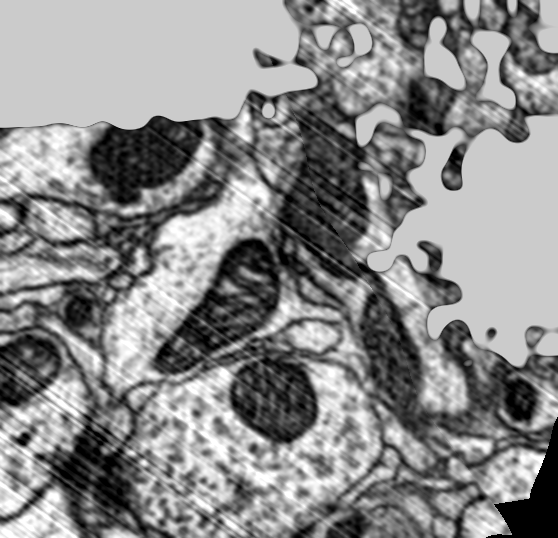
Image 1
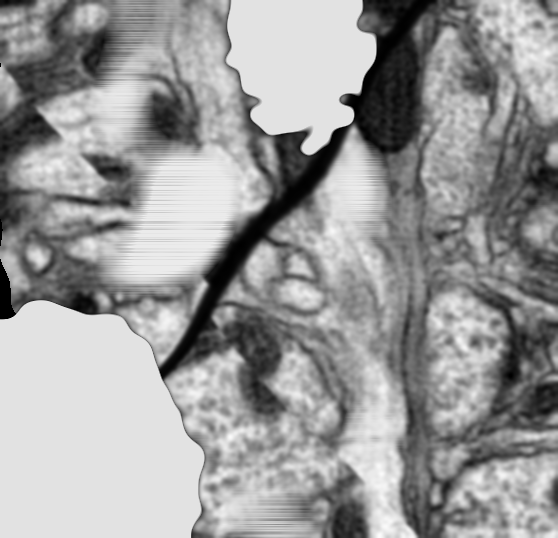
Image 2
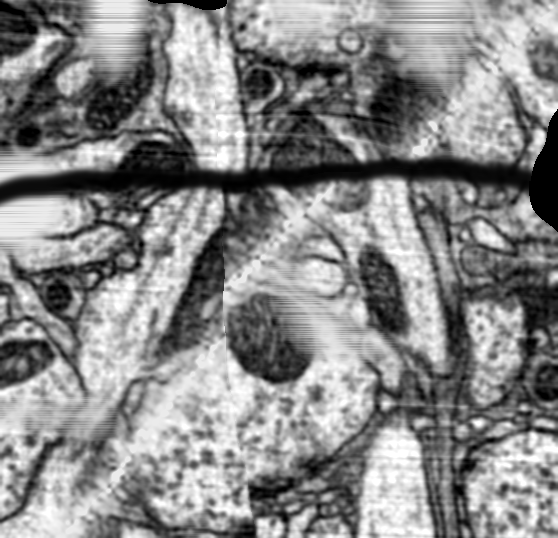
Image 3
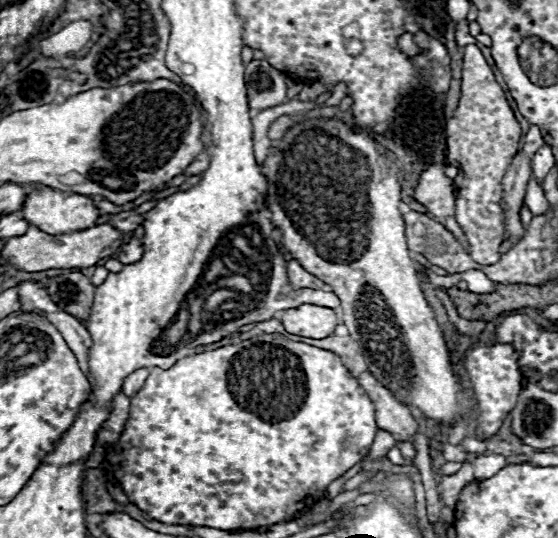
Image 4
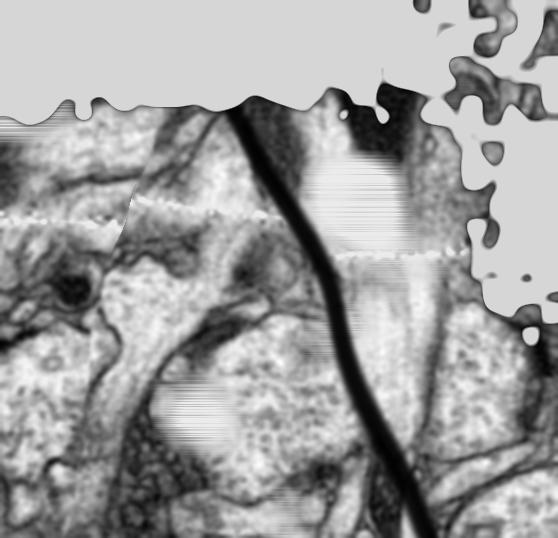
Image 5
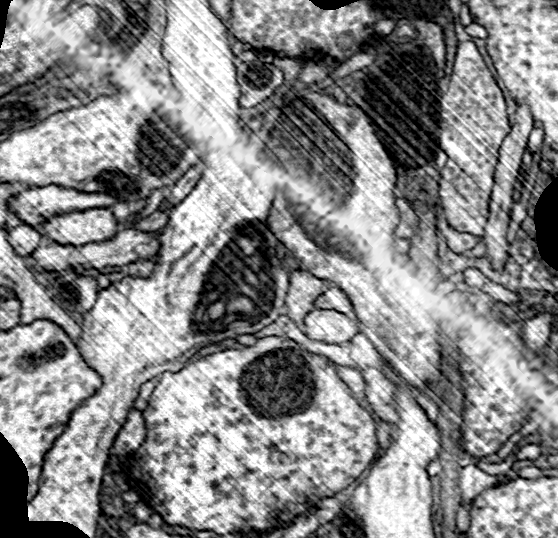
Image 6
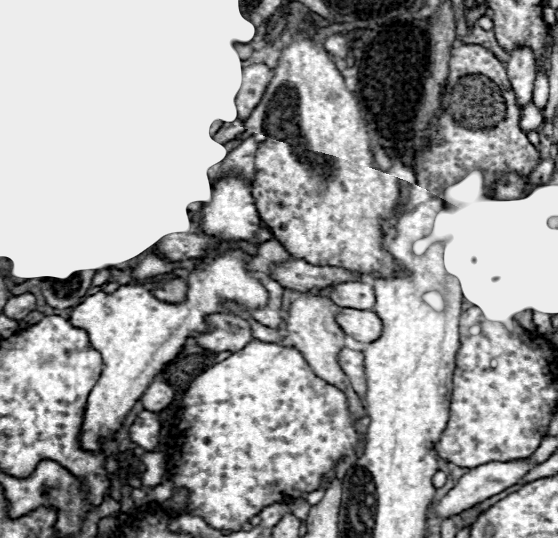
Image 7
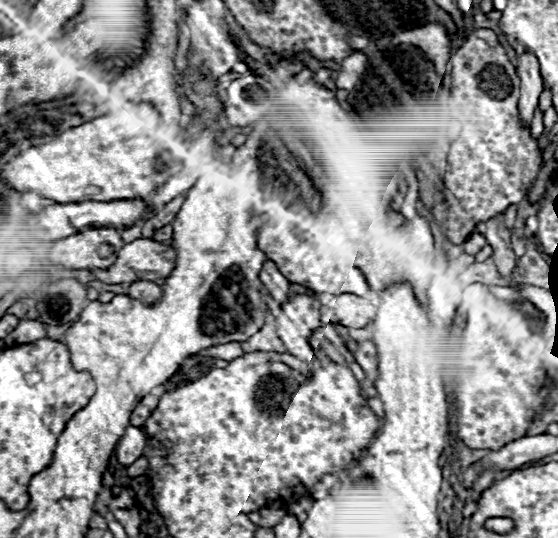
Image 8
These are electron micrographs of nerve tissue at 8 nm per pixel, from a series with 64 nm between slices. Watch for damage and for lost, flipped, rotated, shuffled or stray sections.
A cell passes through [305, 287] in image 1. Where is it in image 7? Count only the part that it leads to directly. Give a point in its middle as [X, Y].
[311, 328]

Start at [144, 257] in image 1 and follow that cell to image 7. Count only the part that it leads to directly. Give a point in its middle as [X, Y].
[170, 290]

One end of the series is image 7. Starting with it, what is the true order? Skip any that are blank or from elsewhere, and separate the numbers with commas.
7, 5, 8, 2, 6, 3, 4, 1

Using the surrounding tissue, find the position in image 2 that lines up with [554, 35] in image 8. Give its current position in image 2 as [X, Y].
[529, 33]

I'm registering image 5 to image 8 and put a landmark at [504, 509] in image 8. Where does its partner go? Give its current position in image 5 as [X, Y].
[486, 517]

